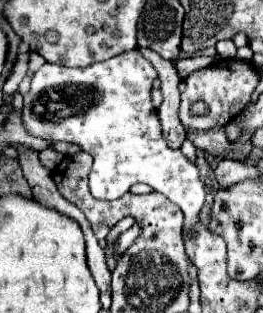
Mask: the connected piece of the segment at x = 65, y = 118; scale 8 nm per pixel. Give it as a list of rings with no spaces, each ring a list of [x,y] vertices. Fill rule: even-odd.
[[[130,50],[86,68],[44,64],[34,74],[30,92],[24,96],[22,122],[32,136],[74,142],[92,154],[89,188],[94,198],[116,200],[130,186],[144,183],[178,204],[186,218],[182,236],[187,240],[206,192],[194,162],[180,150],[172,150],[162,136],[160,118],[150,98],[154,78],[156,70],[140,50]]]

